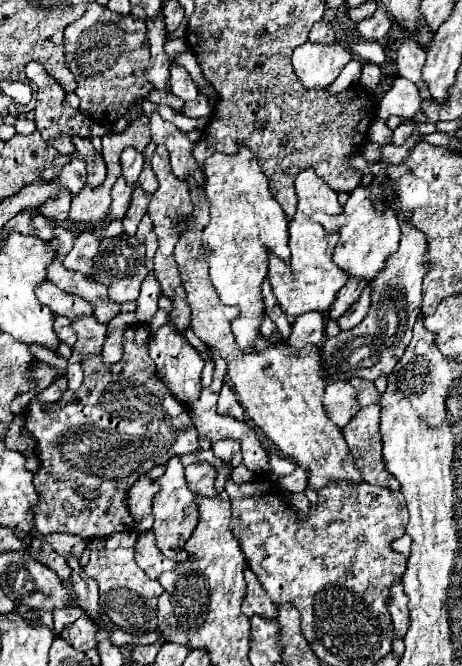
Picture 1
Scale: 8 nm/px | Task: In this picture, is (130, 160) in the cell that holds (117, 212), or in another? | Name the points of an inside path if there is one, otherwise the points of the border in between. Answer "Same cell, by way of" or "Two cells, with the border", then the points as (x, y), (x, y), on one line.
Two cells, with the border (121, 177), (126, 181), (126, 184), (129, 184), (130, 186), (136, 186)

